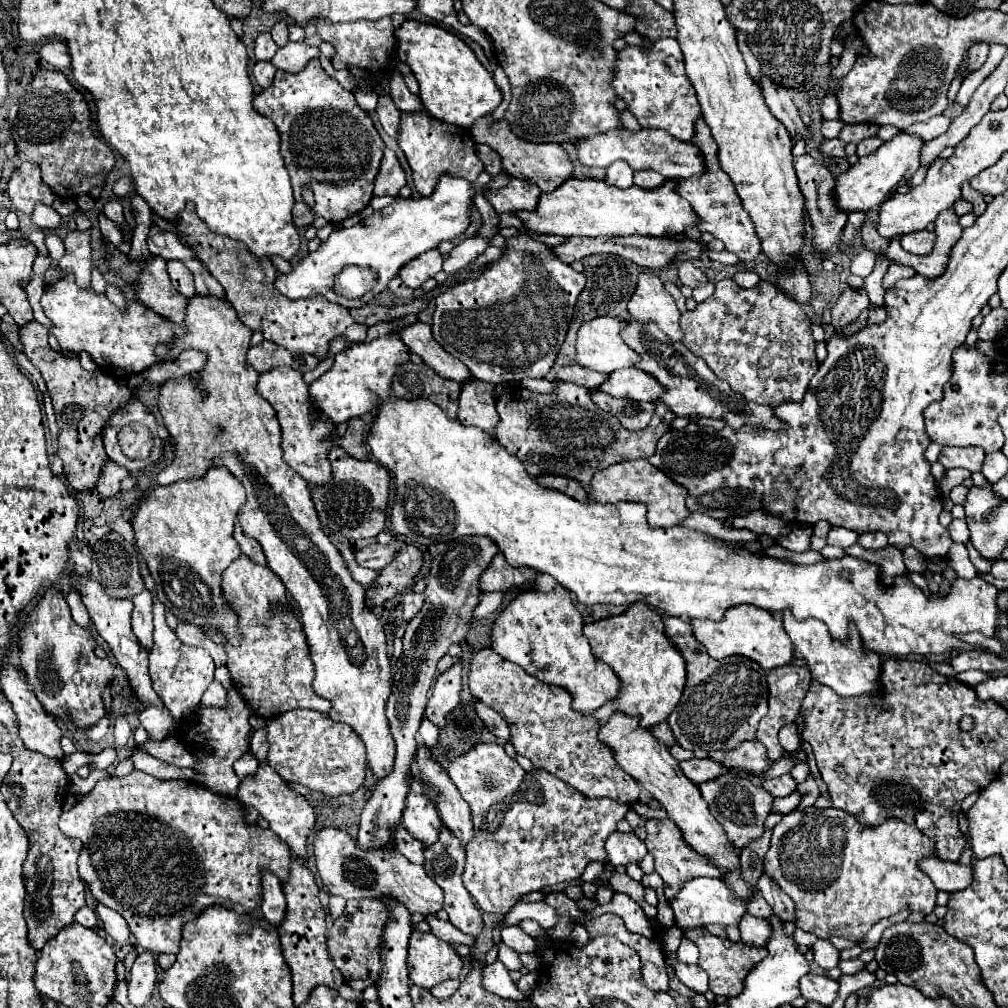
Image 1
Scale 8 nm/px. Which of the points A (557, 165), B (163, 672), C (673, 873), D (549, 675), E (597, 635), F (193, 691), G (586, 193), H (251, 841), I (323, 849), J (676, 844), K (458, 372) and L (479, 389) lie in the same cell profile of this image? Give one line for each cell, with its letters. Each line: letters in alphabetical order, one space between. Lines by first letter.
A
B F
C J
D
E
G
H
I
K
L

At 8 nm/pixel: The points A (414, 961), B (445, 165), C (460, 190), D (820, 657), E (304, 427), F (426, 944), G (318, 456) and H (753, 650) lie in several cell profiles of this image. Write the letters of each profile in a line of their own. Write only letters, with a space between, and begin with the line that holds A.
A F
B
C
D
E G
H

